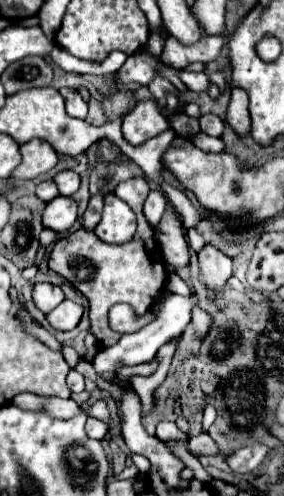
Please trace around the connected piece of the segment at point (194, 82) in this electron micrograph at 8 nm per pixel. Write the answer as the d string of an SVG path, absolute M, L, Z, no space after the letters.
M181 71L181 79L183 79L183 83L191 91L205 91L205 89L209 89L209 77L205 73L187 73L187 71Z

